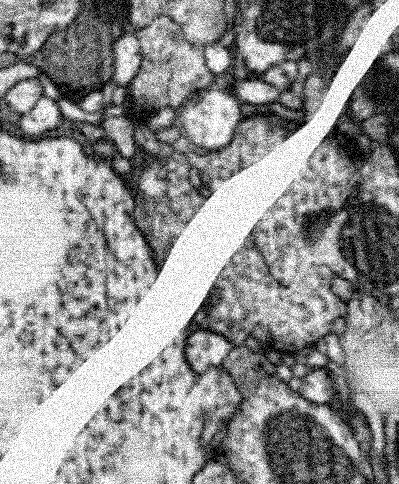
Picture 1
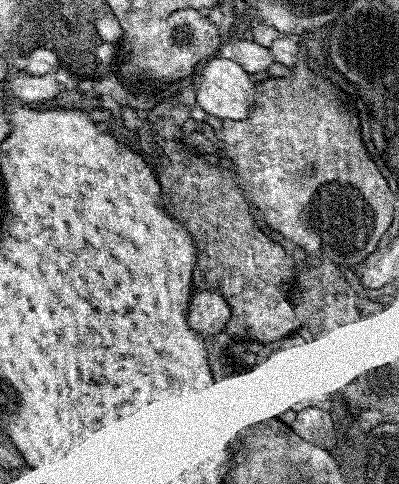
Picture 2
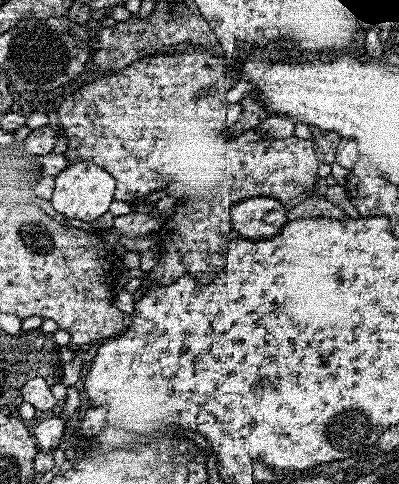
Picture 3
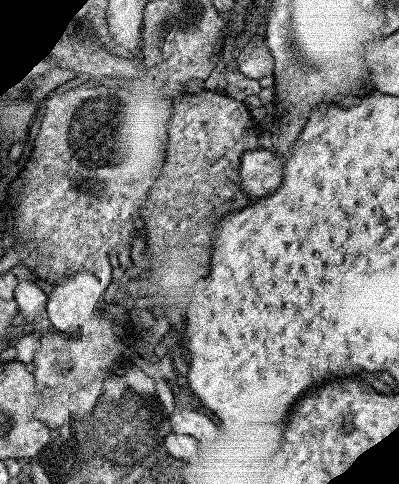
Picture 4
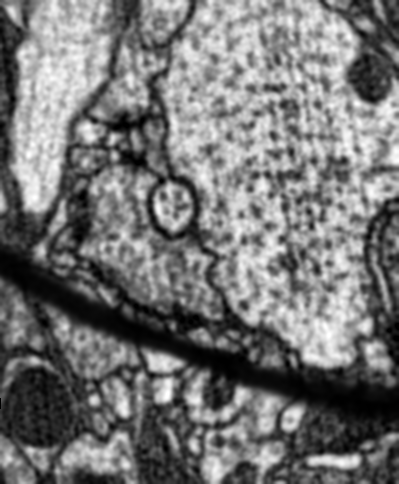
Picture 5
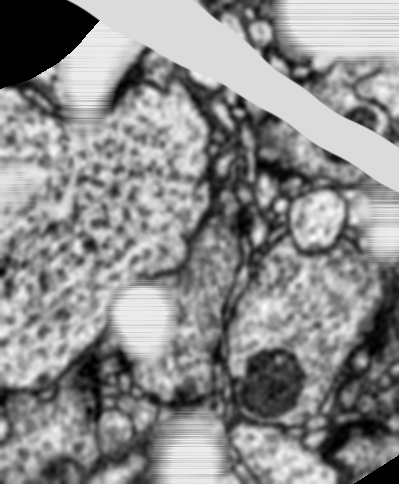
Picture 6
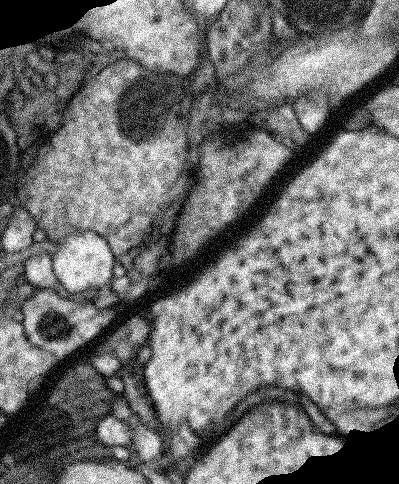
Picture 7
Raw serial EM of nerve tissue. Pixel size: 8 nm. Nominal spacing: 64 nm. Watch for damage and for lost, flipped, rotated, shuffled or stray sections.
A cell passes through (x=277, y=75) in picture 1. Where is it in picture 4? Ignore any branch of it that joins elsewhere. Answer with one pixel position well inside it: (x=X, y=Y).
(x=6, y=282)

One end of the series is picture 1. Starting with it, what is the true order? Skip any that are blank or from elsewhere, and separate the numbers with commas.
1, 4, 2, 6, 7, 5, 3

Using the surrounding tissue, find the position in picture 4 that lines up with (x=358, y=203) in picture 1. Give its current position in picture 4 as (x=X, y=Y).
(x=83, y=164)

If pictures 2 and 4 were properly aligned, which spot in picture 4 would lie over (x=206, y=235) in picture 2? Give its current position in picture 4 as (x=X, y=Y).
(x=200, y=221)

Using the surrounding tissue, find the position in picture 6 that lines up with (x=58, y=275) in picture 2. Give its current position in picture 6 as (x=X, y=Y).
(x=78, y=173)

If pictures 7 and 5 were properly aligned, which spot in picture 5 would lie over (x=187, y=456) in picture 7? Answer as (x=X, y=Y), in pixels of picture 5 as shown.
(x=396, y=356)

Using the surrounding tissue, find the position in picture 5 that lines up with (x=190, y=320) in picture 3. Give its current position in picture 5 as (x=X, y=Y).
(x=255, y=264)

